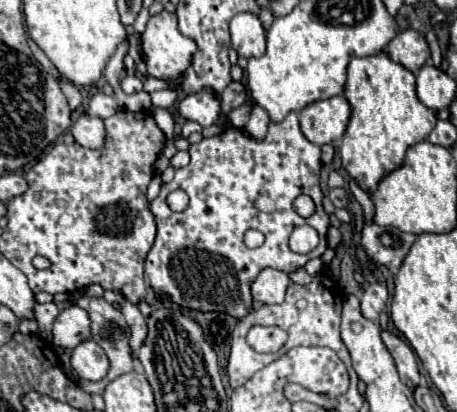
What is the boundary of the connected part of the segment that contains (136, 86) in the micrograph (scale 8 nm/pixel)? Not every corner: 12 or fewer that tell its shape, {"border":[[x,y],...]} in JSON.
{"border":[[127,75],[121,81],[125,93],[137,93],[143,83],[137,75]]}

